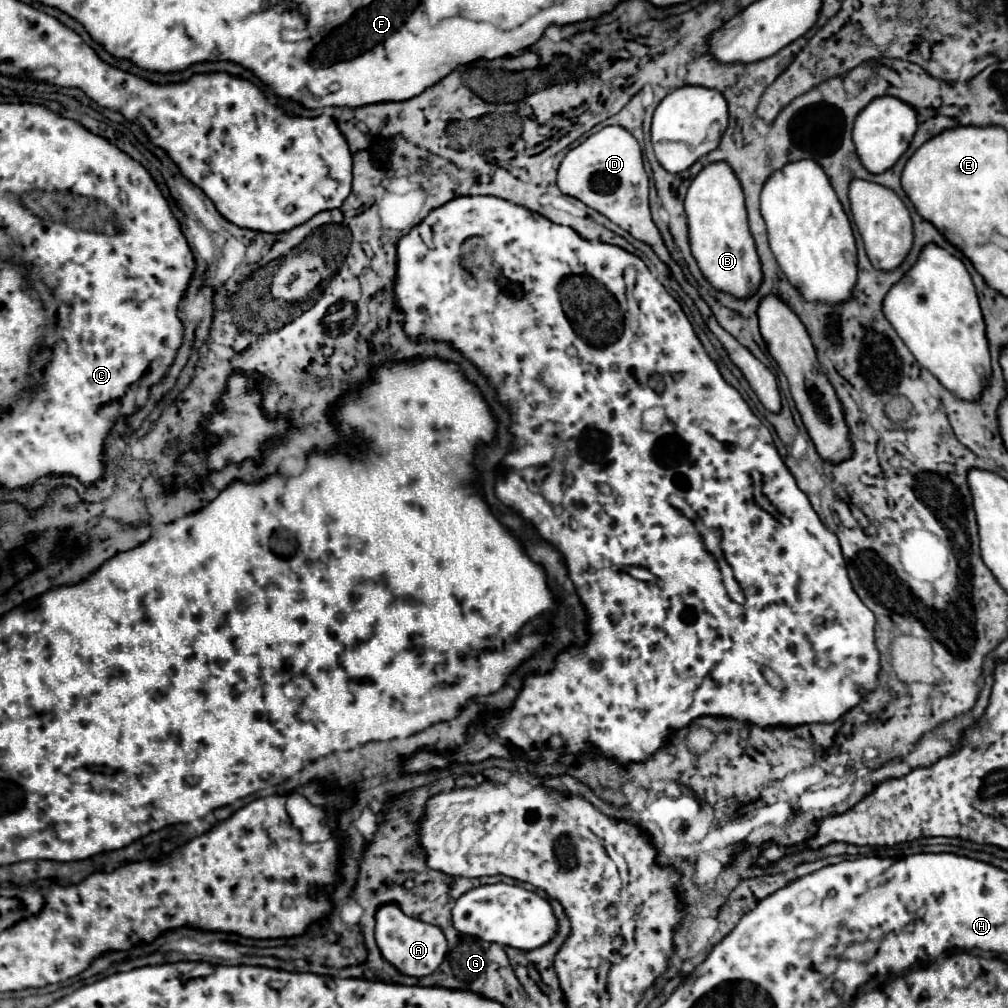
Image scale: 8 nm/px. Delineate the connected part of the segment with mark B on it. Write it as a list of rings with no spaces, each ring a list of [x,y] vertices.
[[[725,161],[703,167],[691,181],[685,197],[685,215],[693,257],[697,259],[699,269],[711,281],[711,285],[741,299],[755,293],[763,277],[761,263],[747,225],[743,189],[735,177],[735,171]]]

